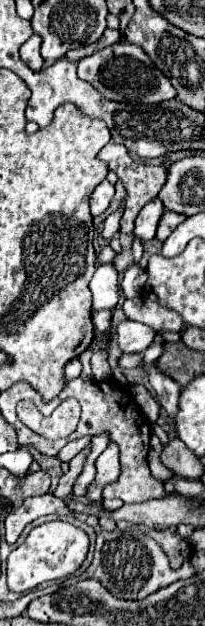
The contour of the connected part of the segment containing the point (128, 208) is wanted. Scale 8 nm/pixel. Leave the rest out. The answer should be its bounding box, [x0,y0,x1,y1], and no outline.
[97,143,167,233]

